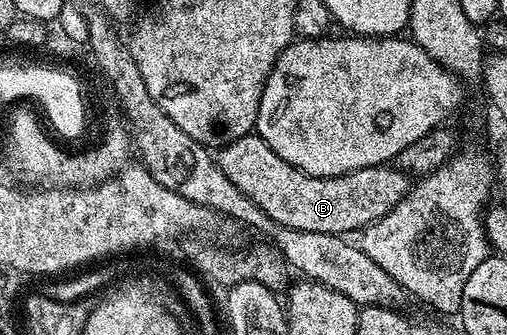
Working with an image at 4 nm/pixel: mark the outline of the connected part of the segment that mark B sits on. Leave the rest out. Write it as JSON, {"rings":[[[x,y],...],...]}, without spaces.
{"rings":[[[386,163],[375,167],[363,167],[359,171],[344,173],[338,177],[319,177],[319,183],[329,183],[329,187],[273,187],[269,189],[269,181],[265,181],[265,189],[244,189],[243,195],[251,199],[264,211],[268,217],[275,219],[275,223],[281,223],[284,227],[294,228],[295,231],[334,233],[338,235],[356,234],[364,230],[365,226],[383,219],[395,203],[399,203],[409,194],[411,188],[410,174],[402,173],[392,164]]]}

